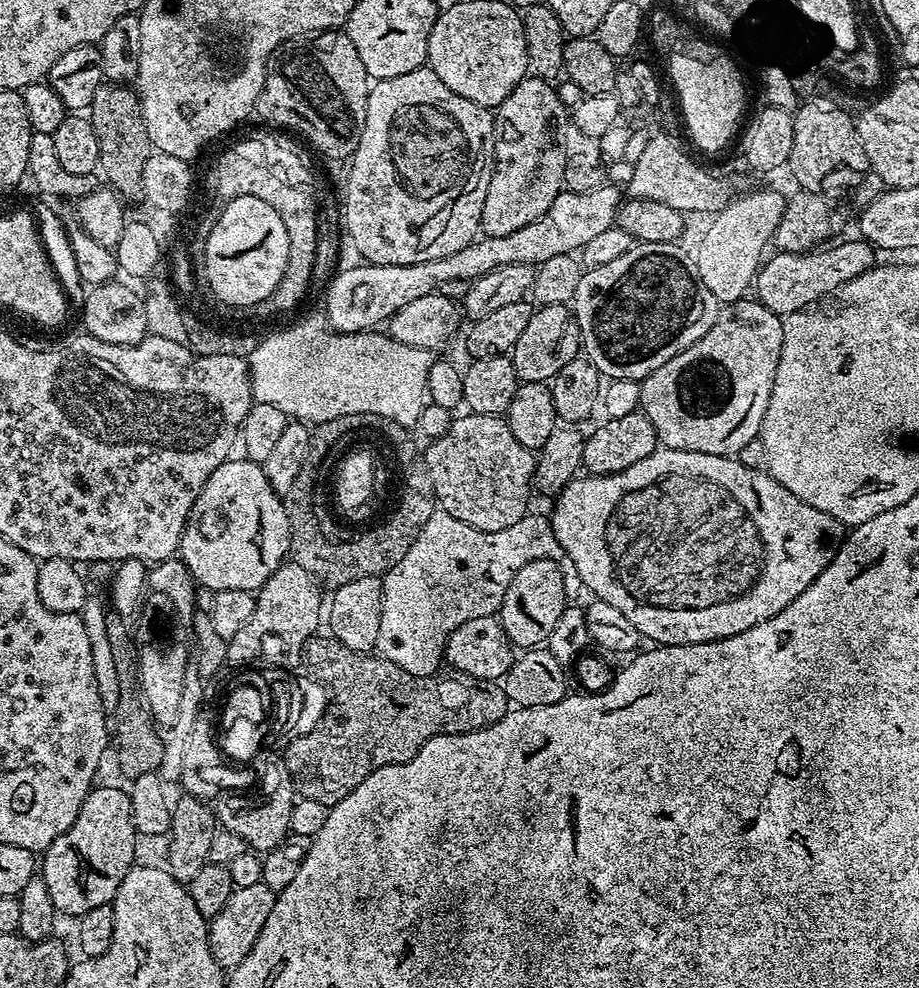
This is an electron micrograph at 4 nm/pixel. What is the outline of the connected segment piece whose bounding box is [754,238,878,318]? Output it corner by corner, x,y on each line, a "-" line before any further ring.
863,238
855,239
841,239
836,242
841,242
841,244
833,243
831,246
824,246
819,250
803,254
777,251
776,256
770,257
769,255
761,263
759,271
755,275
755,299
765,304
771,312
775,312
777,316
783,318
789,316
791,312
799,312
815,305
812,304
815,300
820,300
823,296
838,291
843,284
851,285
858,277
877,267
878,264
877,249

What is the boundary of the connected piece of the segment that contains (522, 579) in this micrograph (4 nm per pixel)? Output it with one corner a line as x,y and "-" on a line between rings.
551,558
531,560
517,570
510,586
506,586
498,619
513,649
531,650
547,645
554,626
558,626
558,618
562,618
566,607
564,576
560,567

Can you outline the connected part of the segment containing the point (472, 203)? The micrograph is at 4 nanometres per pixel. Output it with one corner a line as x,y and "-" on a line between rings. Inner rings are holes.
427,66
410,70
410,74
398,74
398,78
377,80
369,87
366,102
366,118
360,128
358,146
352,151
350,163
347,165
348,177
344,180
344,200
342,196
342,228
346,240
356,247
361,261
382,266
410,266
414,262
434,262
438,258
446,258
450,254
458,254
467,244
477,239
481,231
480,219
482,206
486,202
490,153
492,137
496,134
496,121
493,113
487,108
470,102
470,98
462,98
462,94
454,94

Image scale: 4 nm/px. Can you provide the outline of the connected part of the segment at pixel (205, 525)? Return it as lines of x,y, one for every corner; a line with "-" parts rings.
247,458
236,459
225,460
222,466
218,466
218,470
214,470
214,474
210,474
210,478
206,478
206,486
202,486
188,515
178,549
178,558
188,567
192,579
201,589
209,588
209,593
212,594
222,590
246,590
255,593
281,565
279,559
275,560
272,556
264,557
264,552
272,548
272,540
268,536
263,536
260,531
264,528
264,520
287,521
284,501
272,489
263,467
257,461

